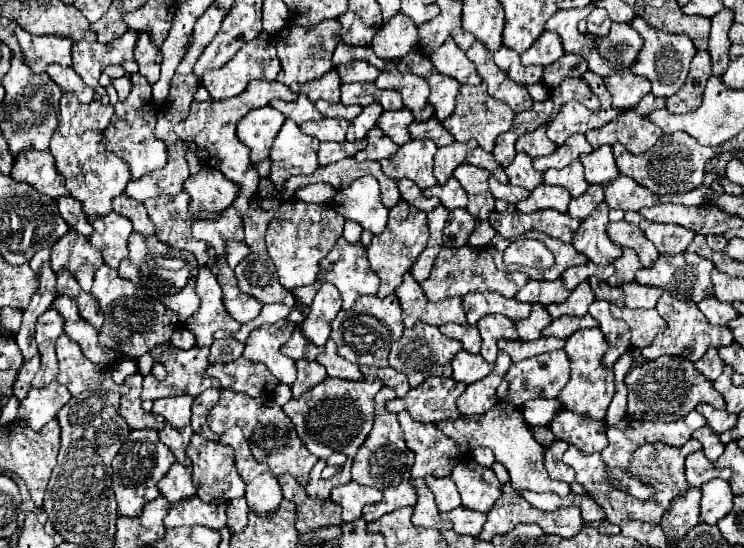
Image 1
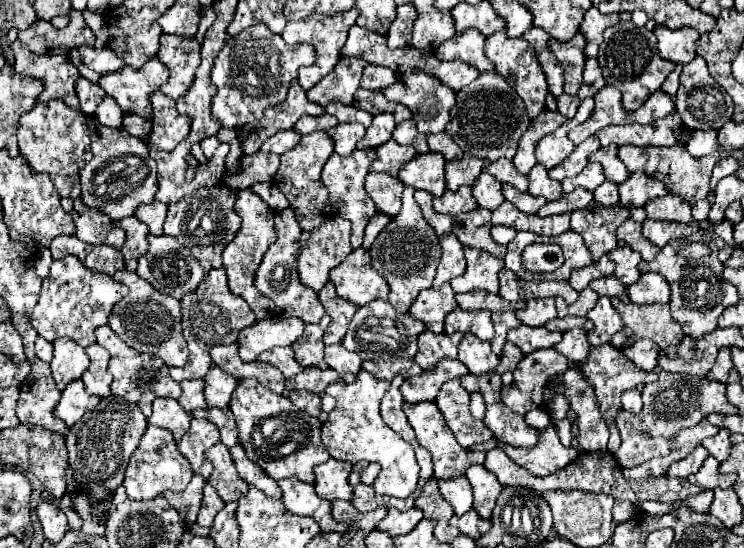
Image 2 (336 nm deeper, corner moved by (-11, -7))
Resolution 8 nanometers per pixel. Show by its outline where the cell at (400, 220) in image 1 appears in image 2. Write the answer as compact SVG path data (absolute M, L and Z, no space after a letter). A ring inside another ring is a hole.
M404 186L400 214L392 218L392 222L378 234L378 238L374 240L374 244L370 248L374 268L386 278L386 282L390 286L388 300L400 314L410 310L410 306L414 304L420 290L432 288L432 282L436 276L436 266L440 262L438 236L432 230L432 226L424 220L412 194L414 194L414 188Z

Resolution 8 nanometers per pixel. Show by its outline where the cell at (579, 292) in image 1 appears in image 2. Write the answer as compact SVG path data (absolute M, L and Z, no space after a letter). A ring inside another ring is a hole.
M584 288L580 292L580 298L574 302L574 304L566 304L564 298L556 296L556 310L558 310L558 316L564 318L564 316L586 316L588 310L594 308L598 296L592 288Z

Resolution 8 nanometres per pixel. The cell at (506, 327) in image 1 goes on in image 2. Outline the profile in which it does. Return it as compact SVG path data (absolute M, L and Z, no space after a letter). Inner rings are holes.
M508 310L508 312L494 312L492 314L492 324L494 324L494 330L496 330L496 336L490 342L492 344L492 352L494 354L500 354L502 352L502 346L506 342L506 332L510 328L520 326L520 320L514 316L512 310Z

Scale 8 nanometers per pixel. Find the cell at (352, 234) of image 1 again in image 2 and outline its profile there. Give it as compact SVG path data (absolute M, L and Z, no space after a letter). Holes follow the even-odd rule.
M354 150L350 156L338 156L332 154L330 160L326 162L324 170L322 170L322 182L328 188L328 202L332 208L332 214L338 218L346 218L351 222L351 245L352 248L360 248L362 246L362 238L364 238L364 228L368 224L368 220L376 214L376 206L372 202L372 198L368 196L368 192L364 190L364 178L370 172L370 164L374 162L376 152L374 150Z

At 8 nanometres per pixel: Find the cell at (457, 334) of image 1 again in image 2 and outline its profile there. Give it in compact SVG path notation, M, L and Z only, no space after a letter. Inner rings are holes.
M454 308L446 316L446 332L470 332L476 334L480 340L492 340L494 328L490 322L490 312L488 310L462 310Z

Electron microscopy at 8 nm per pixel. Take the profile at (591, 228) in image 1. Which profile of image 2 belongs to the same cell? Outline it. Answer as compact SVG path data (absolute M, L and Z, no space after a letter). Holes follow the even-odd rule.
M592 202L590 206L572 212L572 230L582 234L592 258L600 260L600 256L622 246L622 240L616 238L616 228L628 216L630 212L622 206L600 206Z

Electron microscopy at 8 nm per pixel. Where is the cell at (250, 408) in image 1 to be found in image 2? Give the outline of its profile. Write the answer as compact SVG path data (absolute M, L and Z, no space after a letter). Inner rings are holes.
M254 378L240 380L230 400L232 414L238 424L238 438L250 460L254 460L274 480L298 478L302 482L314 482L314 466L330 458L328 450L320 442L320 422L310 414L298 410L288 398L268 390Z

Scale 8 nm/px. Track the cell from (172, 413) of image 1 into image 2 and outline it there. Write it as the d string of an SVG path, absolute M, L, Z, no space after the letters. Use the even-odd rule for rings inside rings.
M200 378L200 380L184 380L184 382L180 382L180 386L182 386L182 396L178 398L178 404L186 412L192 412L196 408L204 408L206 406L204 378Z

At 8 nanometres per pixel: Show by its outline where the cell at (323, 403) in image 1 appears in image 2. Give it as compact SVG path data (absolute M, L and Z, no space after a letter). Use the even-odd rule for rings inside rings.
M360 372L352 384L338 382L326 388L326 394L334 396L336 408L328 414L328 420L322 426L322 442L332 458L344 460L350 464L358 462L380 462L382 470L374 481L373 488L378 494L408 498L418 484L418 470L412 446L406 440L400 440L380 416L380 400L388 390L386 380L378 380L368 372Z

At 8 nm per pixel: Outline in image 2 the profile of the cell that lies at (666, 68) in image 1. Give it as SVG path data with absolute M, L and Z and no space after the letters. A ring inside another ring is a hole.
M656 26L654 34L658 38L658 50L664 60L670 60L674 64L688 64L696 56L696 40L698 32L694 28L680 28L670 30L666 26Z

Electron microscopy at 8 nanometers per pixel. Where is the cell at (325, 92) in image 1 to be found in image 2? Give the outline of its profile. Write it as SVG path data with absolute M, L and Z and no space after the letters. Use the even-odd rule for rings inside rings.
M342 58L332 70L332 74L328 74L324 80L320 80L320 84L308 90L308 100L320 106L326 106L332 100L338 100L342 104L352 104L354 94L360 88L362 70L366 66L368 62L360 58Z

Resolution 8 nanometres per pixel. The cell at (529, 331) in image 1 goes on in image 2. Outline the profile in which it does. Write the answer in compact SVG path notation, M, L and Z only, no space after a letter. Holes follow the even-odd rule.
M532 298L526 300L524 310L516 310L516 318L526 326L544 326L548 320L556 318L554 298Z

